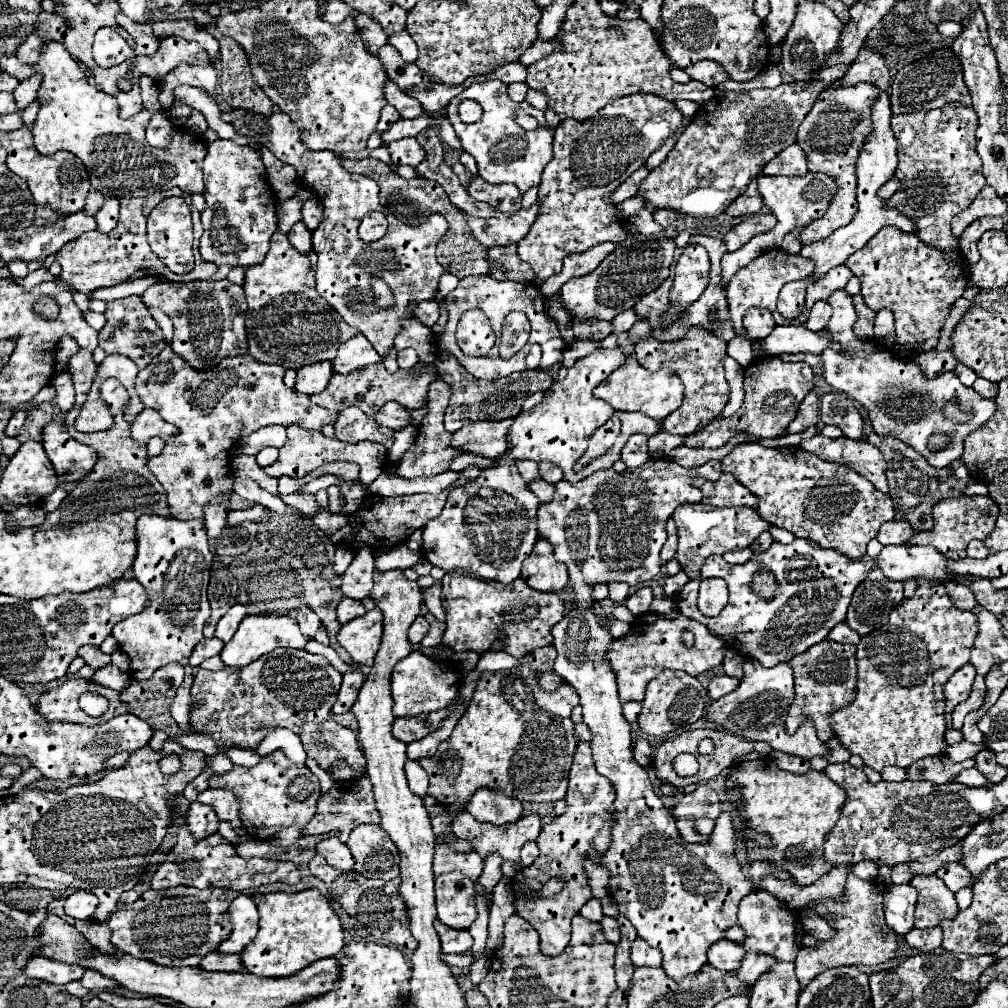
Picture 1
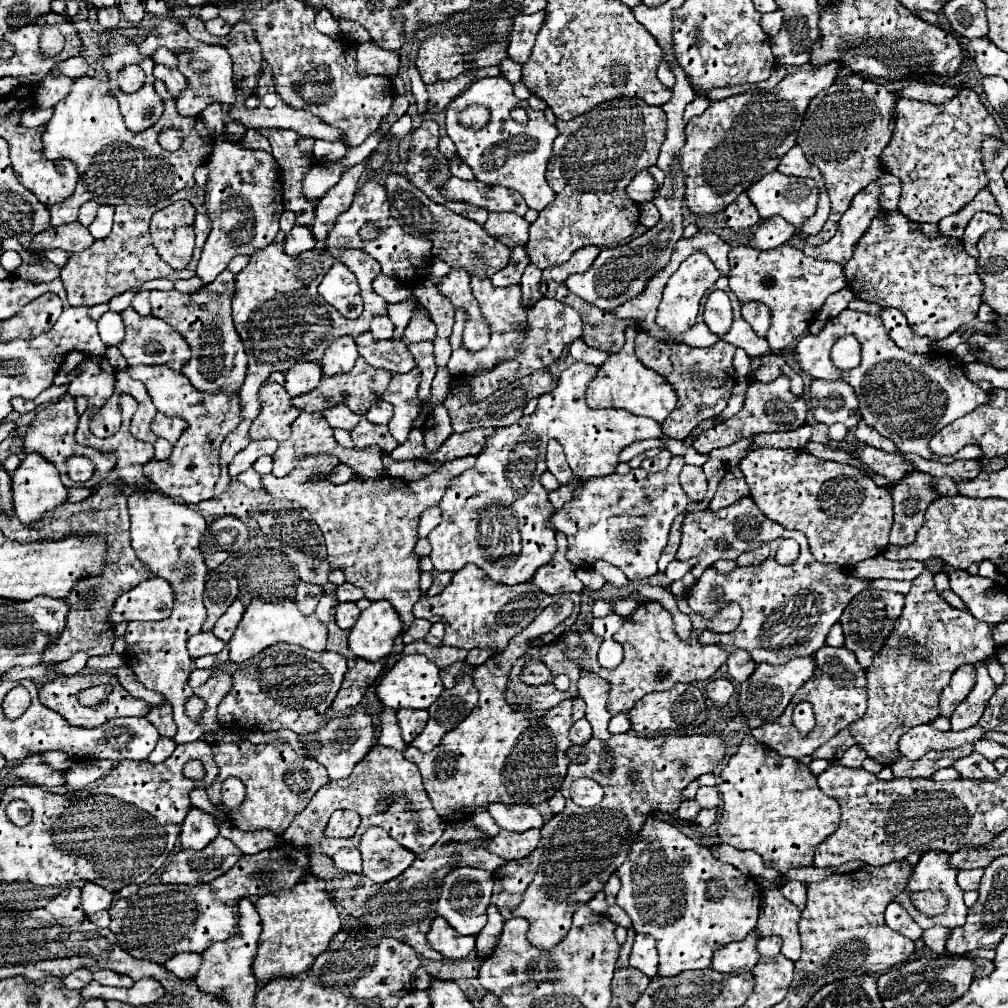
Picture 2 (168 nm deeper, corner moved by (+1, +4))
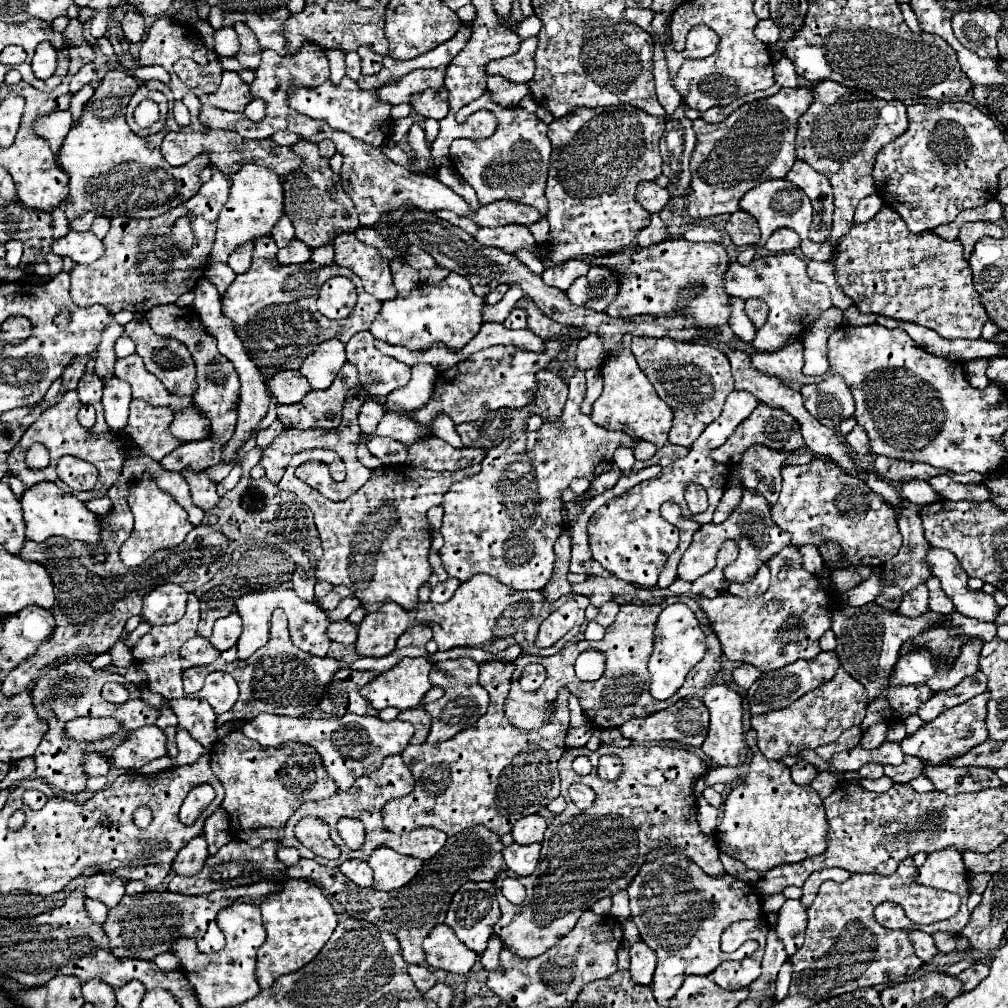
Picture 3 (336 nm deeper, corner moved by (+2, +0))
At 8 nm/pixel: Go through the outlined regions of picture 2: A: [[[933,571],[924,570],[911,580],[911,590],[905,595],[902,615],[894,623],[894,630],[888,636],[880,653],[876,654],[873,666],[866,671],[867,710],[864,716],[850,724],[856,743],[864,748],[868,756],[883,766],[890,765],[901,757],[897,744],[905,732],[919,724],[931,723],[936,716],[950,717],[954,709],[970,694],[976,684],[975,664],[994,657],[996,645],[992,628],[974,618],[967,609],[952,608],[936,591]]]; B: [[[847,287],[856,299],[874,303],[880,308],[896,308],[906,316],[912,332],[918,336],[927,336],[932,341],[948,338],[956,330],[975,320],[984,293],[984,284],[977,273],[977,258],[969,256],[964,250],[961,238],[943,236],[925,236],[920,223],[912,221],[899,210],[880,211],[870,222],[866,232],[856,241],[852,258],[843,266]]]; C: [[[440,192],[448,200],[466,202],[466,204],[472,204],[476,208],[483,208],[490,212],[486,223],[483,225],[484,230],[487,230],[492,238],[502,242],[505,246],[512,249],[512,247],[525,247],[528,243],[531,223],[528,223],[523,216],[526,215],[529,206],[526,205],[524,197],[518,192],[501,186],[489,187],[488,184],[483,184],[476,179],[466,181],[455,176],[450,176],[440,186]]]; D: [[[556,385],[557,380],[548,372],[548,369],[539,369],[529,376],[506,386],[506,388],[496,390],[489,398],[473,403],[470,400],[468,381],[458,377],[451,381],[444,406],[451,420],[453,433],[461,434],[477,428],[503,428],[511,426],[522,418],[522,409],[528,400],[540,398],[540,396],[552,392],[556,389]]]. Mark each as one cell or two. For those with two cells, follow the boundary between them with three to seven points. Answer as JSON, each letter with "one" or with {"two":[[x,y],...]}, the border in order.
{"A":{"two":[[974,665],[965,664],[953,673],[938,698],[937,708],[939,714]]},"B":"one","C":{"two":[[490,213],[492,211],[511,211],[522,216]]},"D":"one"}

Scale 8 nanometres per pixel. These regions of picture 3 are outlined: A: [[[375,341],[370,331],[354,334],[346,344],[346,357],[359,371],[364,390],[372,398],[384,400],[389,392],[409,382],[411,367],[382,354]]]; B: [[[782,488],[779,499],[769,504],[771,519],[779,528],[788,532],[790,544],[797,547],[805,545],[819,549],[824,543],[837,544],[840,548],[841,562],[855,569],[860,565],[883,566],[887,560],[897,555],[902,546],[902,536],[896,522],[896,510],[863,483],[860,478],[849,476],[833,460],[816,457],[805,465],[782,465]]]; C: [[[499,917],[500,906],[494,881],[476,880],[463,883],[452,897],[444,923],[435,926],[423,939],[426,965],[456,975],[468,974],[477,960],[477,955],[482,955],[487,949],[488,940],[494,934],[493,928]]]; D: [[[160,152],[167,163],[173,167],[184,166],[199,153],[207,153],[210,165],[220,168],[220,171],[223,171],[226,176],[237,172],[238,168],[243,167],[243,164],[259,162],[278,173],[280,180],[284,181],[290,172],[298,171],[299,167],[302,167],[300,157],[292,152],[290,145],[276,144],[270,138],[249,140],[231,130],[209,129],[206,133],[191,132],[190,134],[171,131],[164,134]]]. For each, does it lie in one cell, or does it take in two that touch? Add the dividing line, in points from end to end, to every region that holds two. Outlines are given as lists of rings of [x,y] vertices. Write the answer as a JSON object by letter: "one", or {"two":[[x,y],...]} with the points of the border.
{"A":"one","B":"one","C":{"two":[[443,923],[459,940],[476,955]]},"D":"one"}

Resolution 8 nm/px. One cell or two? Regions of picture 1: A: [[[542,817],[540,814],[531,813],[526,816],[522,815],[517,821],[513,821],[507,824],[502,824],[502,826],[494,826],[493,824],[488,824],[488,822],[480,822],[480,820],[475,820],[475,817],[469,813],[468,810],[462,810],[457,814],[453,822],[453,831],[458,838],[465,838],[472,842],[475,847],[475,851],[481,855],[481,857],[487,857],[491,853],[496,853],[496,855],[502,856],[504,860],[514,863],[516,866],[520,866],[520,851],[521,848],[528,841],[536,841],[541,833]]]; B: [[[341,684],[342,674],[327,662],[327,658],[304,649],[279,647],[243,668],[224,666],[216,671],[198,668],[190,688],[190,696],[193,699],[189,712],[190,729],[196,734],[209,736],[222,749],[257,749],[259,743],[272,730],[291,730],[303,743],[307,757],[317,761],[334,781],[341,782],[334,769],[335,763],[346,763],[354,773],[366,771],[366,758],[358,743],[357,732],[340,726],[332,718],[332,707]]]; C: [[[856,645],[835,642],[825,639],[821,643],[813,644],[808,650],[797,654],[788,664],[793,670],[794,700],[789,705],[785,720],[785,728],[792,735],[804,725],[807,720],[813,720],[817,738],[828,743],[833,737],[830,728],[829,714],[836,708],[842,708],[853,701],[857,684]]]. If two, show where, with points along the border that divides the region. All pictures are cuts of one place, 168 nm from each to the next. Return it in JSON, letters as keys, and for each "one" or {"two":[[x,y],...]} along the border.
{"A":"one","B":"one","C":"one"}

